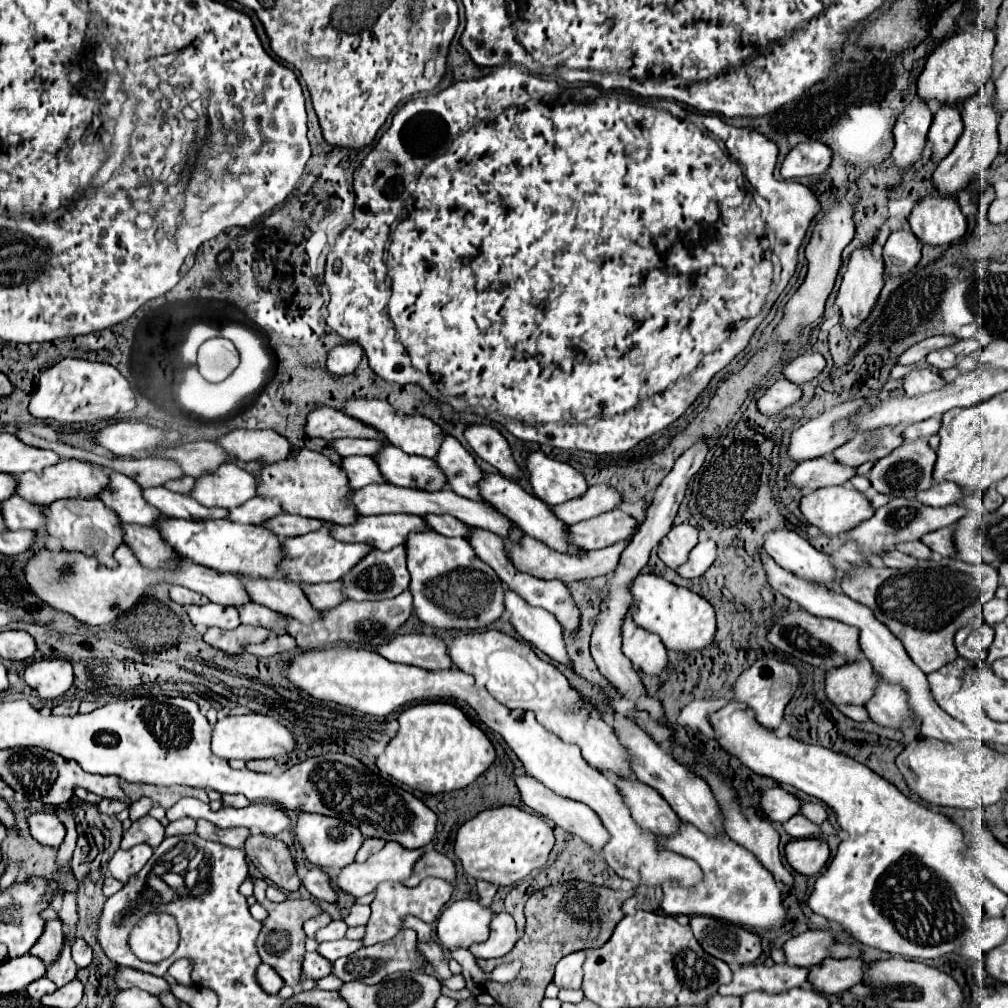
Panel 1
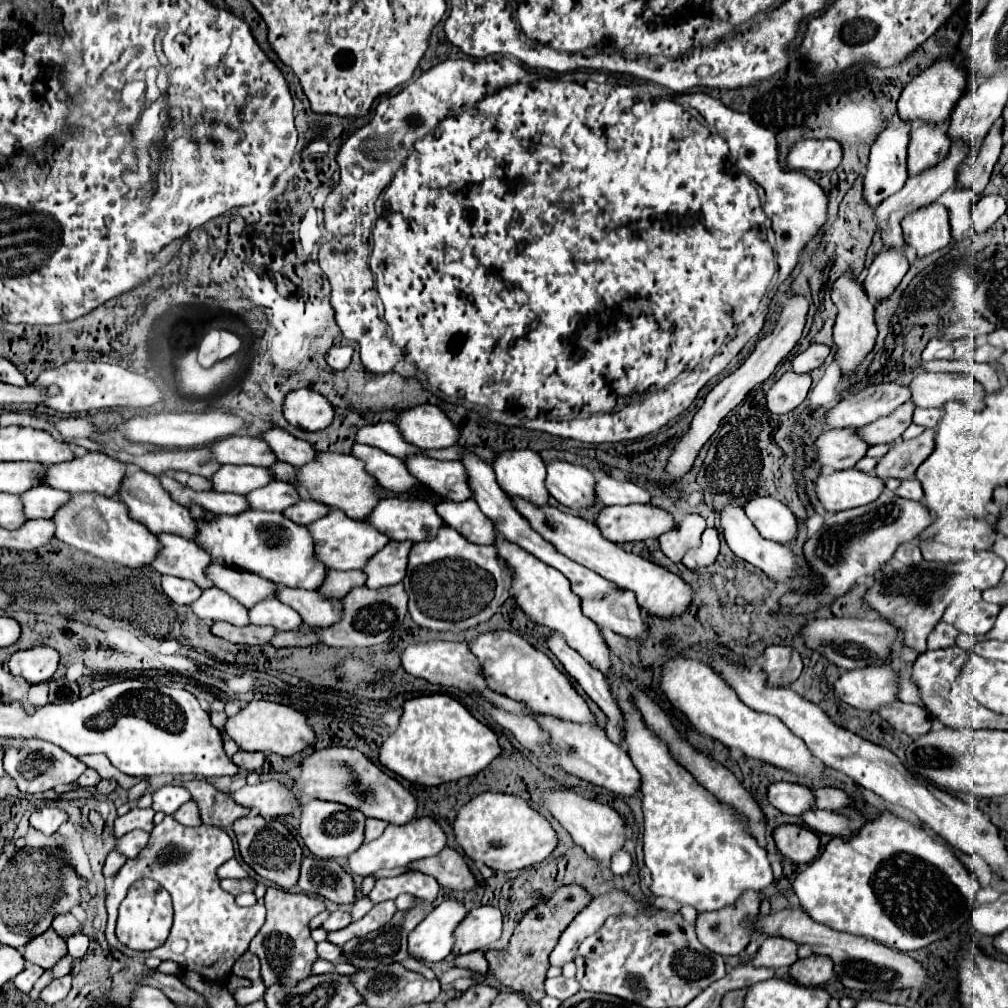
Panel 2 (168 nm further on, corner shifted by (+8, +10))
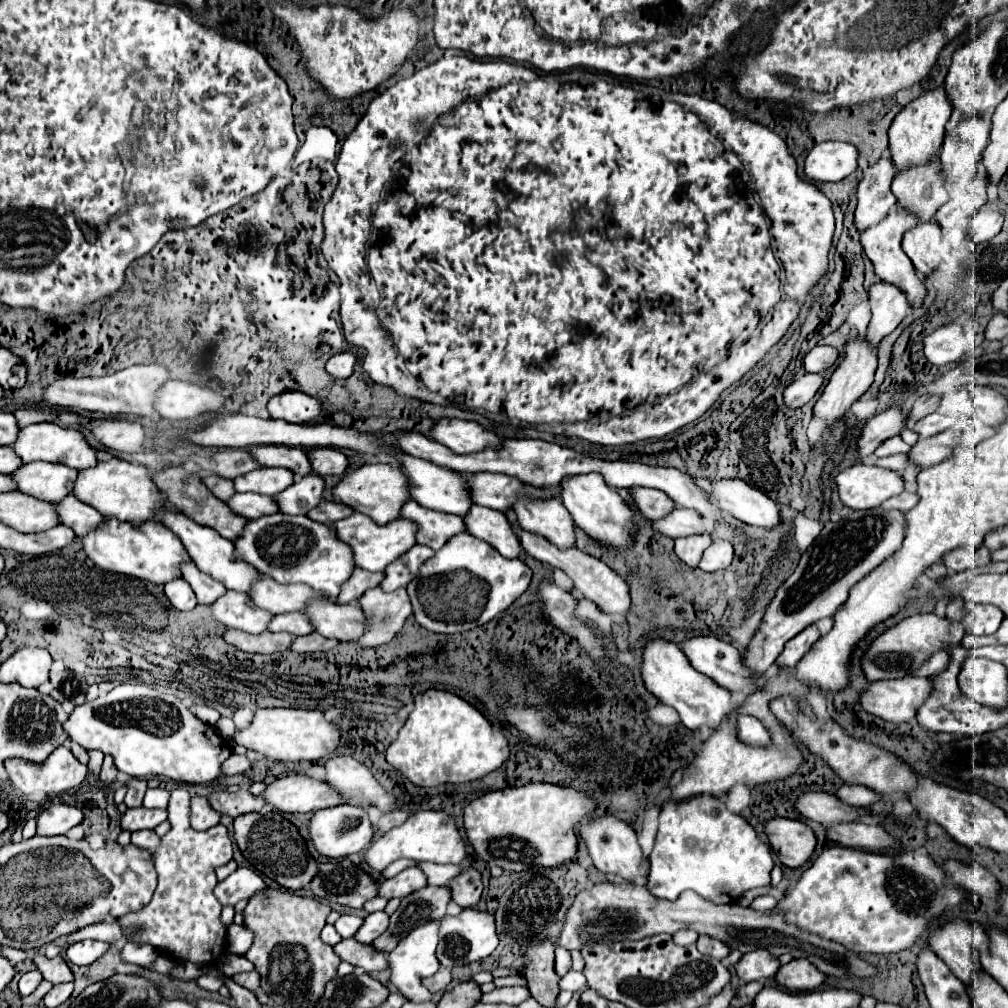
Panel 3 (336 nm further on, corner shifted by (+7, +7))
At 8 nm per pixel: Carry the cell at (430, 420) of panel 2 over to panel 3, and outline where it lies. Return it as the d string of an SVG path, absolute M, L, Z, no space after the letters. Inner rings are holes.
M439 418L429 430L429 438L445 444L451 448L451 452L469 454L479 452L481 448L499 448L501 438L497 438L493 432L487 432L477 422L465 422L459 418Z

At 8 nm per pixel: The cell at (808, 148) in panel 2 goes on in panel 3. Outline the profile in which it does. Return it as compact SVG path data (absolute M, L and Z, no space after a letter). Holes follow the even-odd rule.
M821 142L805 158L805 176L817 182L839 182L857 168L857 148L847 142Z

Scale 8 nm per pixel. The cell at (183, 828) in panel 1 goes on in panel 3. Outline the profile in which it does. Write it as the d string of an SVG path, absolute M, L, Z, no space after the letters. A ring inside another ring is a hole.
M191 798L191 826L195 830L207 830L219 824L219 814L209 806L207 798Z

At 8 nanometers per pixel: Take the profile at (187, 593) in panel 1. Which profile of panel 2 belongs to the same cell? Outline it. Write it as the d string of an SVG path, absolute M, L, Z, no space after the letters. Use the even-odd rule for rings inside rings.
M170 575L162 577L162 589L178 605L190 605L202 595L202 591L192 581L170 577Z

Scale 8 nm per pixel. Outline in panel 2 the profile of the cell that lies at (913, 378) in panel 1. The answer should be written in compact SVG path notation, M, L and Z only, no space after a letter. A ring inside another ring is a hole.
M916 373L912 383L908 385L912 389L912 403L920 409L942 409L945 413L944 405L948 401L962 401L962 403L968 403L974 411L982 411L984 409L984 387L972 377L972 375L964 375L964 373Z

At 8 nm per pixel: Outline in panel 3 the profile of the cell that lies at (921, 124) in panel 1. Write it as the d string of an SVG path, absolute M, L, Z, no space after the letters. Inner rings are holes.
M889 150L865 170L863 180L857 186L857 210L855 210L855 224L863 232L869 226L883 220L885 214L895 206L897 198L891 192L891 180L895 178L897 168L891 160Z

